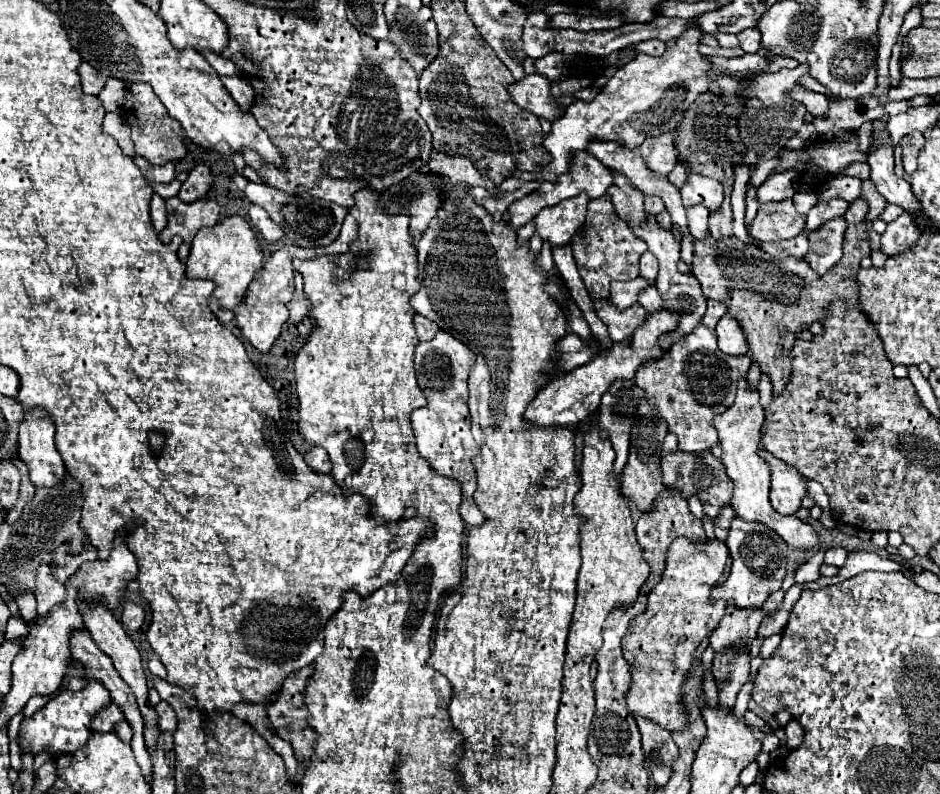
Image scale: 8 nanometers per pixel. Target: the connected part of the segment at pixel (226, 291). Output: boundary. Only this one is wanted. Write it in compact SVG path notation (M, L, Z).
M233 215L223 223L217 223L209 229L207 227L201 229L195 235L191 243L191 255L187 259L187 277L209 279L215 283L215 291L209 297L209 309L221 323L231 323L235 319L233 309L239 303L243 303L249 283L257 277L261 267L263 267L263 253L251 225L243 217Z

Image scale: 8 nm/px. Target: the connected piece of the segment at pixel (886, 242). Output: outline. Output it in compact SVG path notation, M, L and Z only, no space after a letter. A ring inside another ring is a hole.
M903 213L899 219L891 221L885 233L881 235L881 251L887 257L893 257L909 251L917 243L917 239L919 239L919 229L915 221L911 219L909 213Z

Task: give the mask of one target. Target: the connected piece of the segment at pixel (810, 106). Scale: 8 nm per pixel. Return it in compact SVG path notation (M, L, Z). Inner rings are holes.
M793 89L793 91L789 91L789 95L795 101L801 101L813 117L825 117L827 111L829 111L829 99L825 99L825 95L821 95L821 93Z

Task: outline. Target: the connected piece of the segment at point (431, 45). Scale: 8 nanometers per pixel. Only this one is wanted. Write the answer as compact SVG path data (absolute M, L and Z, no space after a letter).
M421 7L421 11L413 15L405 15L405 11L397 11L397 25L389 31L389 41L401 51L401 57L411 63L411 67L419 73L423 71L439 51L437 27L429 7Z

